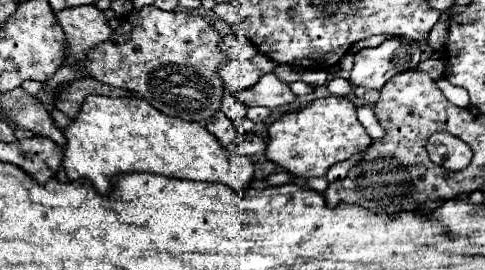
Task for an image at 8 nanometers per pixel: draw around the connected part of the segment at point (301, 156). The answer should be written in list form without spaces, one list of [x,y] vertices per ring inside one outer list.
[[[327,96],[309,102],[299,112],[283,114],[279,120],[275,120],[269,126],[269,144],[265,156],[291,176],[307,180],[325,176],[333,164],[349,160],[353,154],[363,152],[371,142],[373,140],[357,120],[353,102],[349,98]]]

